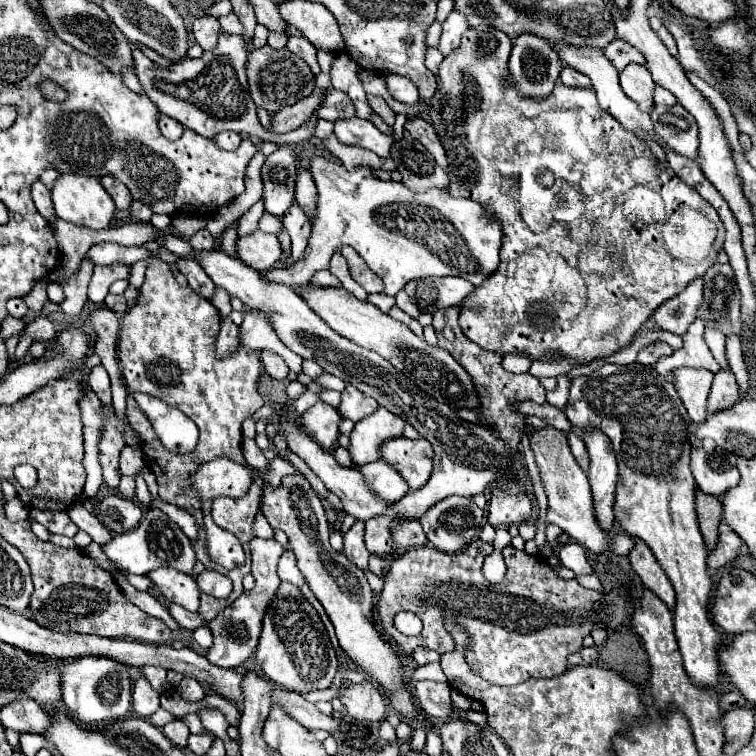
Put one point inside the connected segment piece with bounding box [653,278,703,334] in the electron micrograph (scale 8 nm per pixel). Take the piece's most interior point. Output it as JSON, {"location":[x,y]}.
{"location":[674,316]}

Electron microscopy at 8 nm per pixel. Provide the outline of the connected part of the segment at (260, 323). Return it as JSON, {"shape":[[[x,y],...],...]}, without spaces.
{"shape":[[[249,312],[249,314],[245,314],[243,324],[239,326],[239,340],[243,342],[243,346],[247,346],[251,350],[271,350],[271,352],[279,354],[293,372],[301,372],[303,358],[297,356],[295,352],[291,352],[275,336],[277,334],[273,334],[273,328],[269,326],[269,318],[265,318],[265,314]]]}

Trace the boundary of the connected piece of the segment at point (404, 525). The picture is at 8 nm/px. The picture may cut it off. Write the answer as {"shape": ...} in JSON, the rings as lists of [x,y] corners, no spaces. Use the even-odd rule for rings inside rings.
{"shape":[[[397,522],[397,526],[393,526],[393,540],[401,550],[411,550],[427,542],[419,522]]]}

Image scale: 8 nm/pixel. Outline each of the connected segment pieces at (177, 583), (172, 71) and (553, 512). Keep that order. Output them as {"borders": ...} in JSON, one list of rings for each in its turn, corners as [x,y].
{"borders":[[[[157,568],[147,574],[153,584],[159,588],[159,592],[169,600],[175,602],[191,612],[199,610],[199,594],[201,590],[197,588],[195,580],[187,574],[181,574],[179,570],[171,568]]],[[[221,30],[215,50],[205,52],[197,60],[185,58],[179,64],[171,64],[169,68],[159,68],[139,48],[133,48],[133,58],[135,74],[143,86],[143,92],[159,108],[161,114],[175,118],[185,128],[205,138],[213,138],[217,132],[223,130],[233,130],[249,138],[261,138],[265,142],[275,138],[275,134],[269,134],[261,126],[249,94],[249,84],[245,76],[247,42],[243,36],[227,34]]],[[[545,426],[529,434],[529,444],[535,454],[537,466],[541,470],[541,482],[545,486],[545,494],[549,500],[547,522],[557,524],[565,534],[569,534],[573,540],[577,540],[581,546],[589,548],[595,554],[607,552],[607,542],[613,538],[613,532],[603,532],[595,520],[589,480],[587,474],[577,466],[569,450],[567,436],[553,426]]]]}

